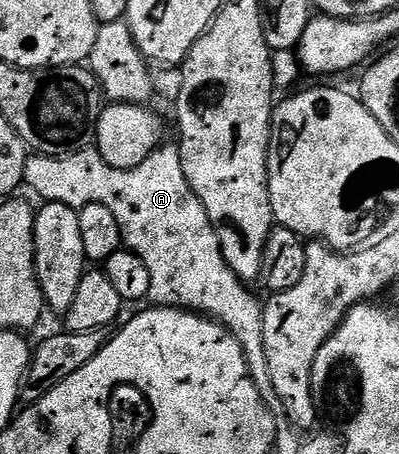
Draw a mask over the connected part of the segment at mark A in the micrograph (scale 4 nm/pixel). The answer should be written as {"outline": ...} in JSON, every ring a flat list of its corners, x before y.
{"outline":[[164,143,158,149,152,151,149,159,145,159,145,163,141,163,132,169,118,169,117,167,109,167,109,163,105,163,105,159,101,159,99,150,94,147,78,149,76,153,69,155,61,155,60,157,44,157,42,155,31,155,27,158,27,166,25,167,25,185,29,190,32,189,37,196,43,197,44,202,52,201,53,203,65,203,74,209,84,209,89,203,101,203,101,207,109,207,109,211,113,211,113,216,117,218,117,223,121,223,121,235,123,236,123,244,128,249,132,249,137,256,145,263,145,267,149,267,149,295,147,301,155,307,166,307,168,309,185,309,193,313,201,313,204,317,211,318,212,321,218,321,219,324,225,326,237,340,243,345,245,351,245,359,247,366,251,372,253,383,257,383,257,391,261,395,261,399,265,403,267,412,273,415,276,426,283,427,288,424,287,412,285,411,285,403,281,403,281,395,277,395,277,387,273,387,273,379,269,376,269,359,265,355,265,323,263,322,263,306,262,300,258,301,253,294,250,293,248,282,242,281,239,276,225,263,223,252,221,251,221,243,217,239,217,231,213,227,213,223,209,219,209,215,205,211,205,207,201,203,201,199,197,199,197,195,193,191,193,187,189,187,189,179,185,179,185,167,181,167,181,155,179,154,178,144]]}

